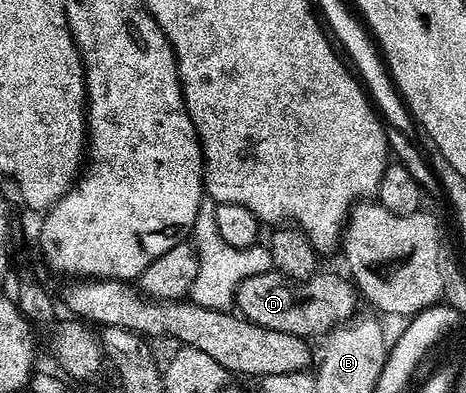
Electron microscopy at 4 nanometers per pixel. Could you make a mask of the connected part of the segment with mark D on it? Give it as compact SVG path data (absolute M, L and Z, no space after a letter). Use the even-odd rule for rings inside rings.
M269 271L242 279L234 296L234 309L239 316L258 327L313 339L331 333L336 326L349 320L357 312L356 301L358 290L351 280L344 278L343 281L332 273L318 271L309 281L289 281L281 273Z

